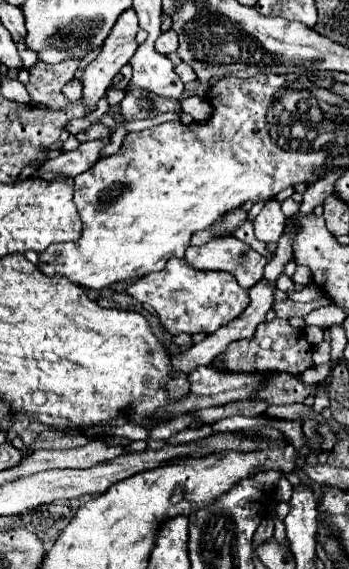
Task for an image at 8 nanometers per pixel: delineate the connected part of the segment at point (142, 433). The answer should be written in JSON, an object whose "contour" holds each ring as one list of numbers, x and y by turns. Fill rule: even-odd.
{"contour":[[125,423,123,427,113,429,113,435,117,435,117,437,127,437,127,439,133,439,133,441,137,441,137,439,149,441,149,429,137,425,137,423]]}

